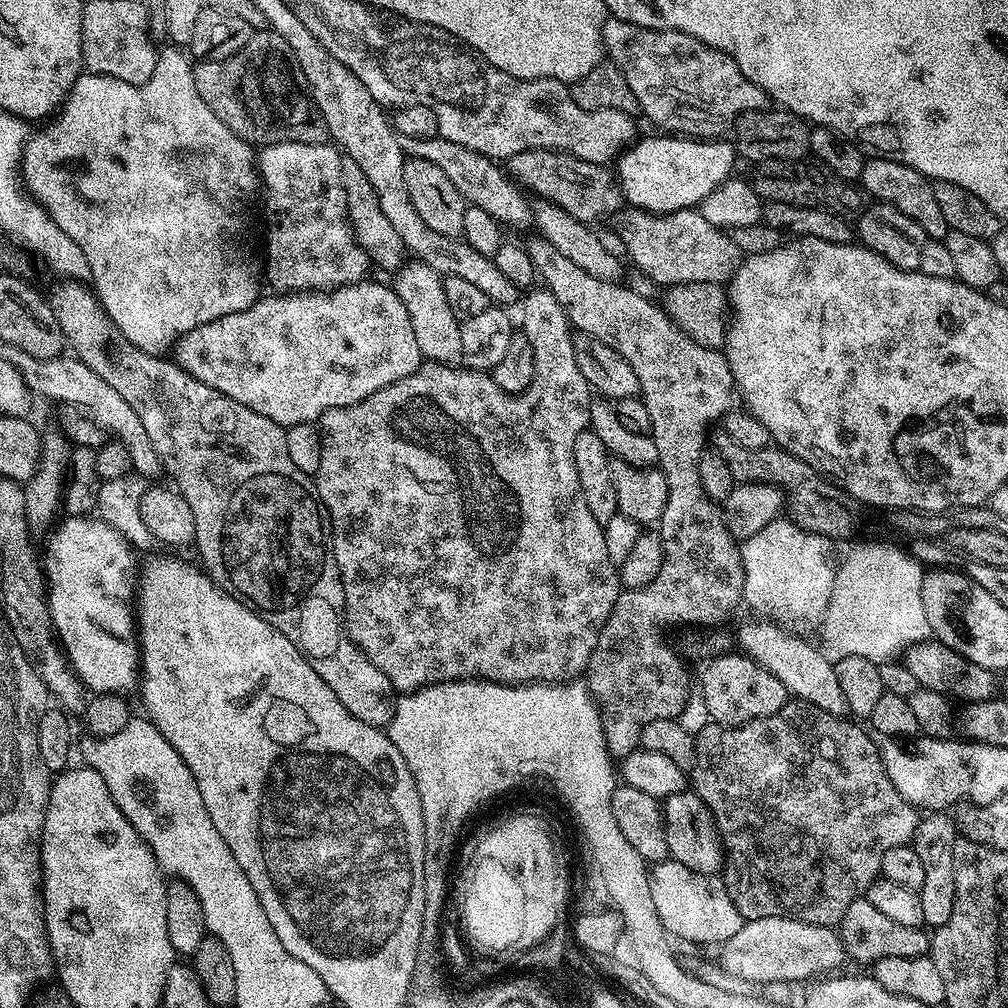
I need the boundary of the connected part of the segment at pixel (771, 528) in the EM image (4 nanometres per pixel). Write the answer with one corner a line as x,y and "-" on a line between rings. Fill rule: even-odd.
787,518
771,520
739,545
744,587
750,590
746,600
769,608
784,620
801,620
804,624
819,621
836,577
836,568
828,561
828,547
830,541
826,536
803,532

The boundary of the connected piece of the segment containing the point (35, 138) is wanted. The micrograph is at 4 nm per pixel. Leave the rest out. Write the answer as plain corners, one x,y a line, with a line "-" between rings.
168,46
165,52
161,51
156,57
154,74
141,85
118,82
118,78
109,76
81,74
54,118
43,125
44,132
33,131
29,135
22,155
22,184
28,196
44,207
59,230
82,248
89,263
90,280
94,285
96,297
100,299
100,305
110,313
114,326
118,326
118,330
122,330
122,334
126,334
126,338
134,342
138,350
146,350
153,354
163,353
162,350
167,344
168,347
173,345
182,334
206,322
214,322
214,318
222,318
226,314
238,314
246,310
262,294
261,261
259,264
252,257
252,252
248,249
243,234
240,233
248,224
247,214
240,212
240,200
254,199
256,188
258,192
262,184
258,175
257,153
253,145
234,135
216,117
214,110
210,110
206,102
202,102
202,94
198,94
198,86
194,86
193,61
180,52
183,51
176,46

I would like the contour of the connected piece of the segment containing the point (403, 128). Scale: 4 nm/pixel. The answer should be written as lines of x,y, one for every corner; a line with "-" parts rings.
430,114
420,115
424,116
394,116
392,120
393,129
399,136
400,148
407,157
424,159
438,166
450,177
450,183
458,189
458,194
462,194
465,205
486,210
486,214
490,214
490,218
494,218
501,226
511,229
510,227
520,228
523,224
532,224
529,199
520,194
521,189
497,161
466,146
458,146
458,142
450,142
439,135
436,118

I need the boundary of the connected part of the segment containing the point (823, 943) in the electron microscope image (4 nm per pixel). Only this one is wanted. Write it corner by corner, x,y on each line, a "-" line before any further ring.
767,916
757,920
745,920
744,925
724,944
719,945
718,964
726,974
732,974
745,985
749,984
784,984
787,980
806,980
828,974
831,968
836,968
840,963
845,963
844,947
835,927
826,924
811,924
785,916

